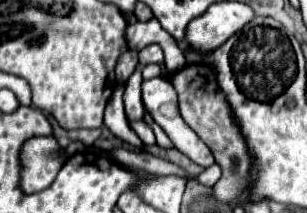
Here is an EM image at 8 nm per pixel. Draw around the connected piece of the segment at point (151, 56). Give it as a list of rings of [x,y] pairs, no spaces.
[[[152,43],[152,45],[144,47],[142,51],[138,51],[138,63],[140,63],[140,65],[150,65],[150,63],[160,65],[160,77],[162,77],[162,79],[168,79],[168,77],[166,77],[168,69],[164,67],[164,55],[162,55],[160,45]]]

